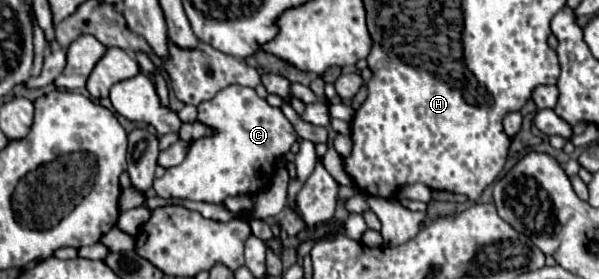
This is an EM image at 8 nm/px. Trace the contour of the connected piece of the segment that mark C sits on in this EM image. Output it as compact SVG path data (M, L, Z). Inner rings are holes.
M231 84L215 98L199 104L197 110L197 120L211 126L215 134L191 142L183 164L169 168L165 176L153 182L157 196L221 204L227 196L251 196L267 188L267 182L275 172L277 158L285 156L297 140L295 128L281 108L269 106L253 88Z

